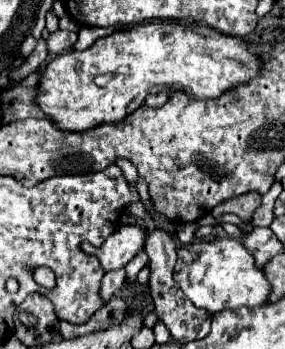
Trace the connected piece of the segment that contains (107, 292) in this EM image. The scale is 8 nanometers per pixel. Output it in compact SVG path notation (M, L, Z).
M116 269L116 271L108 271L102 279L102 295L108 301L126 281L126 271L124 269Z

